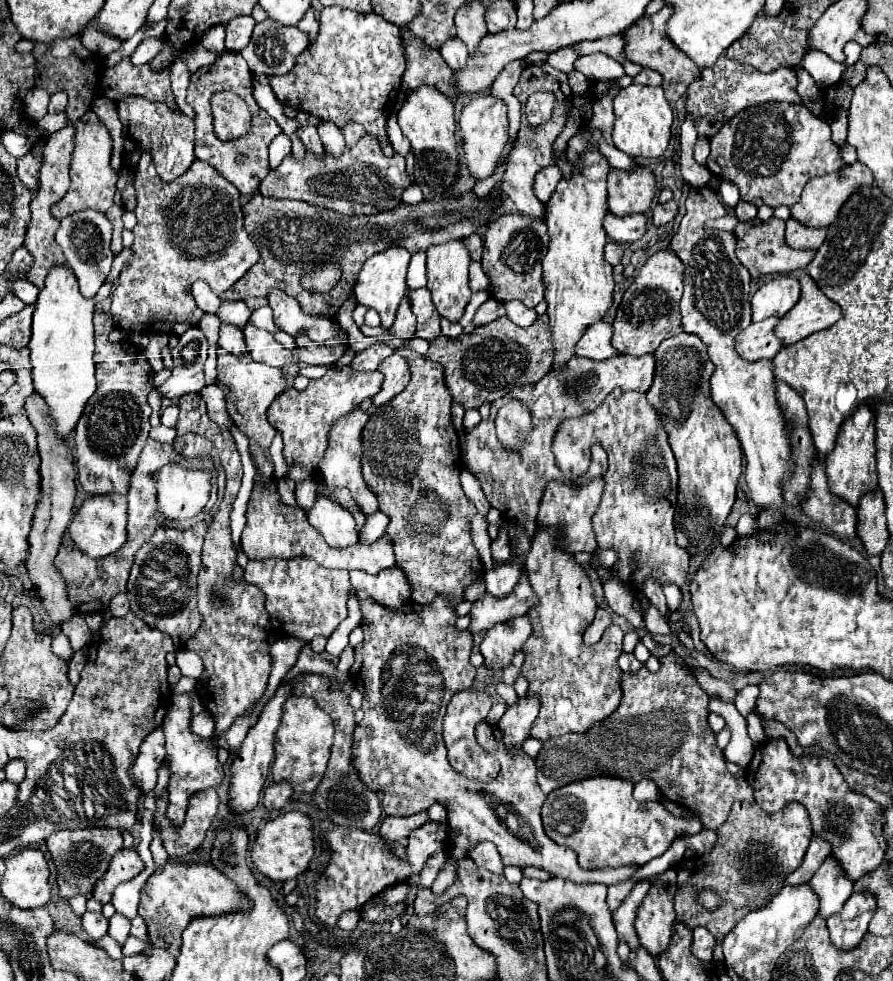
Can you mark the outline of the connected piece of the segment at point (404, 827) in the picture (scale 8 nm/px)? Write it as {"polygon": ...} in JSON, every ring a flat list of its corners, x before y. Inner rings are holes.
{"polygon":[[422,810,422,812,412,814,412,816,388,816,379,825,378,836,386,840,390,846,399,838,410,836,412,830,424,826,426,822,430,822,428,810]]}

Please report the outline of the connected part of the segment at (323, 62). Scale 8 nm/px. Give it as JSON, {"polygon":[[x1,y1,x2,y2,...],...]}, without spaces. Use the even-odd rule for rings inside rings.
{"polygon":[[328,6,320,14,318,40,296,58,288,74,270,76,268,80,284,106,308,112,320,120,332,120,338,126,350,120,358,122,368,134,378,138,386,156,394,156,386,136,386,120,400,90,404,68,406,56,398,26,374,12,360,14]]}

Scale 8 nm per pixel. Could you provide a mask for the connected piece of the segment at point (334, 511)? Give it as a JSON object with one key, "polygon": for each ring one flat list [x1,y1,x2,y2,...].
{"polygon":[[318,498,306,516,332,548,346,548,358,542,356,522,352,514,338,502,330,498]]}

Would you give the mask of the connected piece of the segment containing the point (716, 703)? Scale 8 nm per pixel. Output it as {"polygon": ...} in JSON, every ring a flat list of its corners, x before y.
{"polygon":[[710,696,710,700,708,700,708,710,720,714,720,716,726,720,728,728,732,730,732,740,730,740,730,744,726,746,724,756,726,756,730,762,738,764,740,768,746,768,746,766,750,764,750,760,752,760,752,754,754,754,754,744,752,744,752,740,750,740,750,736,748,736,746,720,740,716,740,712,736,710,736,706,734,706,732,702,720,700,720,698,716,698,716,696]]}

